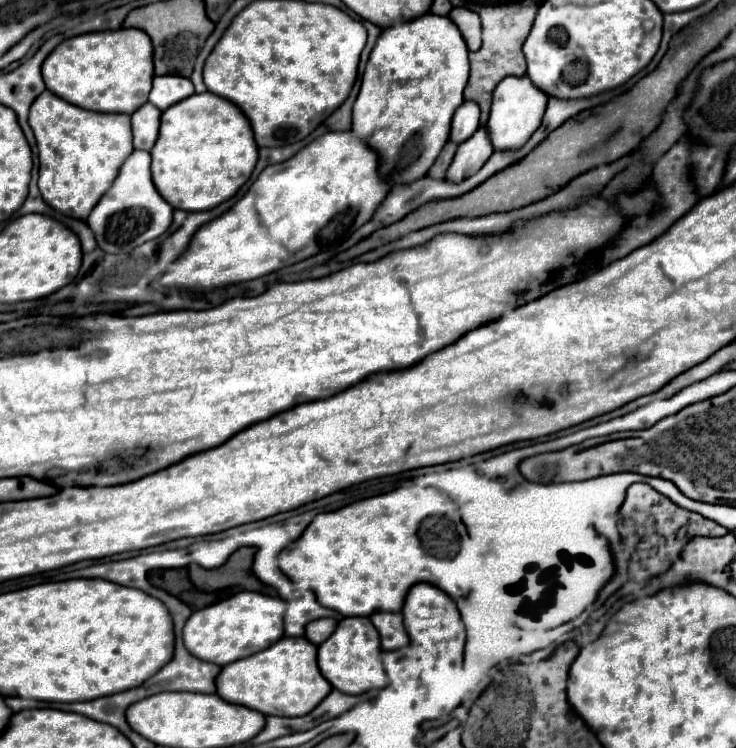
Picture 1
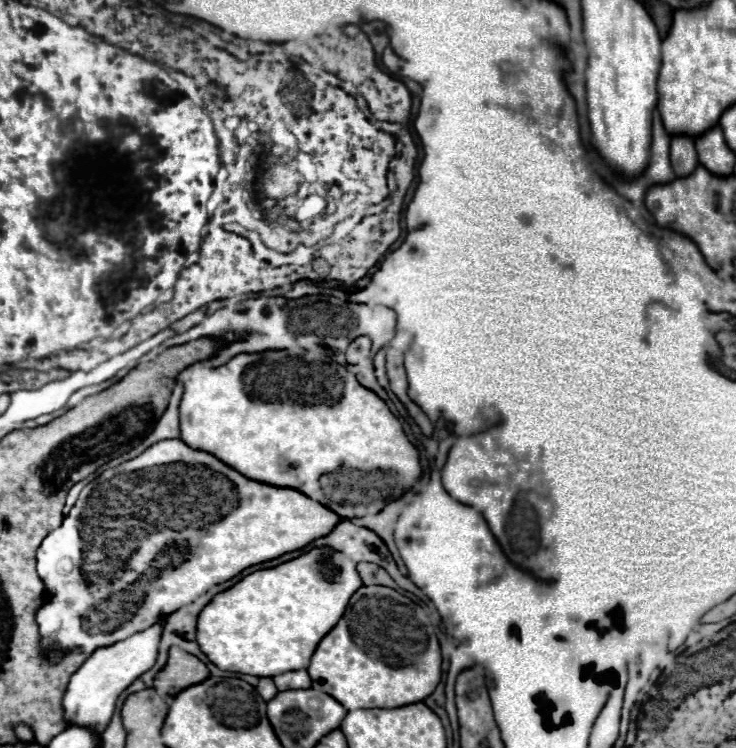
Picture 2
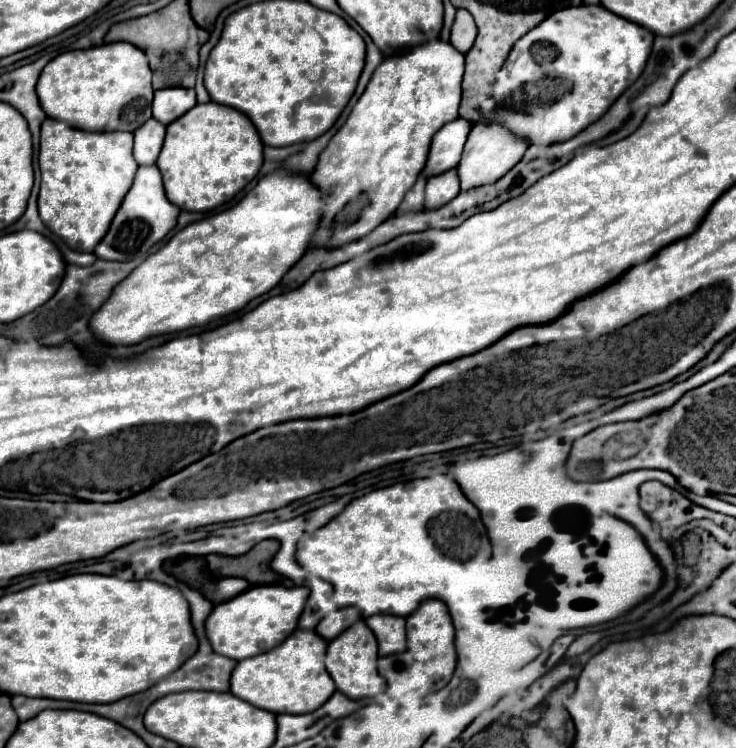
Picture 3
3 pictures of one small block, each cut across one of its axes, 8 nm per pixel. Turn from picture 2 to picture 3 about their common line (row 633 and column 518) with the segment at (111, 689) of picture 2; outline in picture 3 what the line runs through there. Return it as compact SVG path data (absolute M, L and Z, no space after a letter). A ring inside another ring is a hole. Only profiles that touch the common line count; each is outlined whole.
M478 124L470 130L464 152L462 152L462 160L456 166L458 172L458 180L460 180L460 192L468 192L480 186L490 186L494 182L498 182L508 170L512 170L512 166L516 166L516 162L520 162L520 158L524 156L524 150L528 148L528 144L524 142L524 138L514 136L510 130L498 126L498 124Z

